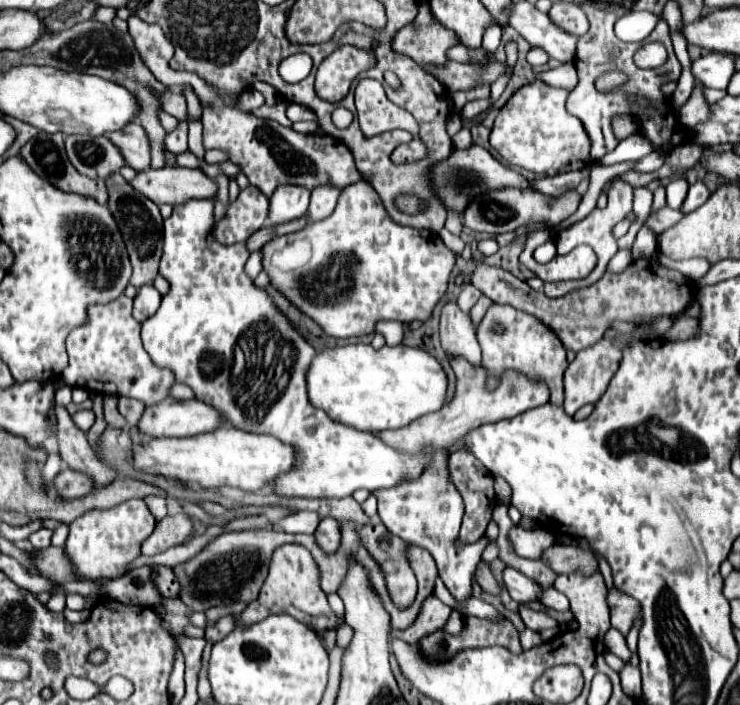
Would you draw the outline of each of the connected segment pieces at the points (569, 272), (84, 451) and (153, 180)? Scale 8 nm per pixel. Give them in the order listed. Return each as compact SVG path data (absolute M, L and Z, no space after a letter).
M583 244L565 256L555 256L547 264L537 264L533 256L521 256L521 262L531 272L535 272L543 282L571 280L571 278L585 278L595 268L595 252L591 252L591 248Z
M55 406L57 414L57 442L59 442L59 454L69 464L71 470L83 472L93 478L93 490L103 488L105 484L111 484L115 480L115 470L103 466L97 456L93 454L85 432L81 432L73 420L71 414L63 406Z
M163 166L159 170L147 168L147 172L137 172L129 186L153 200L157 206L177 206L191 198L215 198L217 194L215 180L211 180L199 170L179 166Z

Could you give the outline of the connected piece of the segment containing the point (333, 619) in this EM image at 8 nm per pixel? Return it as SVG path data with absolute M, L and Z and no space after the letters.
M285 544L283 548L275 550L275 554L271 558L271 566L269 566L269 576L261 588L259 598L253 600L251 604L247 604L247 608L241 614L233 614L235 628L239 628L239 626L249 628L251 624L267 618L271 612L273 614L287 614L289 606L293 606L297 610L297 614L301 616L299 620L303 620L303 614L305 614L309 618L307 620L309 626L313 626L315 630L339 628L345 624L343 616L335 616L335 612L331 610L331 606L327 602L327 594L321 590L319 566L315 564L311 552L307 552L307 548L297 546L297 544Z

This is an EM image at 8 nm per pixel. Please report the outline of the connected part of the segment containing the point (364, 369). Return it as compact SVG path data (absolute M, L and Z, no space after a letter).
M369 344L325 348L315 354L307 370L311 404L327 412L331 420L363 432L403 428L423 414L437 412L445 402L445 388L447 376L441 364L431 354L403 344L381 350Z

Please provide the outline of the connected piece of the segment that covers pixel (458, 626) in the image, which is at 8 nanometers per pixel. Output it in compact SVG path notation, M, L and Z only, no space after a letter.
M453 610L451 616L449 616L449 620L447 620L447 624L443 626L443 630L449 632L451 636L457 636L457 634L463 630L463 616Z

